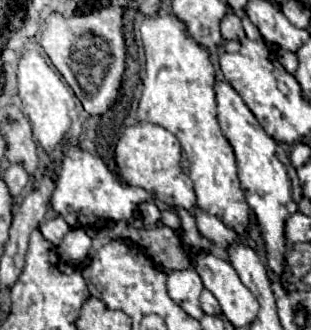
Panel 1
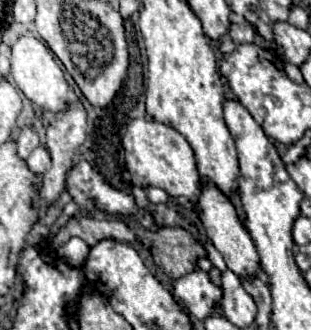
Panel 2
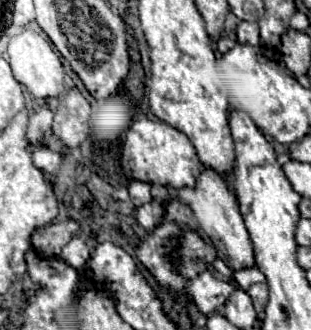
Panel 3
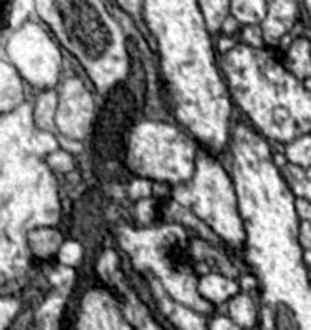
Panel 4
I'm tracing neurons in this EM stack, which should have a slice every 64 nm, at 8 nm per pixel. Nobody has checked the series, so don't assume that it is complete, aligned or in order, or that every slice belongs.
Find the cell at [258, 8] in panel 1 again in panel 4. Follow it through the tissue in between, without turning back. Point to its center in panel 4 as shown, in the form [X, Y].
[299, 59]

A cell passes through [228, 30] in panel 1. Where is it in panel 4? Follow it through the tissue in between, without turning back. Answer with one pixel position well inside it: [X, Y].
[252, 35]

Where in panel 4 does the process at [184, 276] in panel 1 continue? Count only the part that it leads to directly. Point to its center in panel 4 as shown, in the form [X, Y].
[213, 287]

